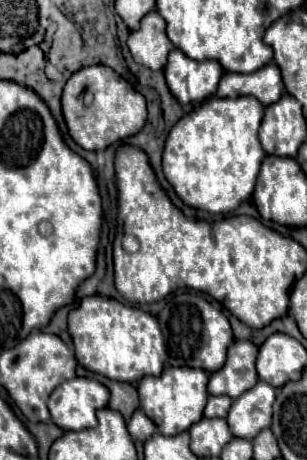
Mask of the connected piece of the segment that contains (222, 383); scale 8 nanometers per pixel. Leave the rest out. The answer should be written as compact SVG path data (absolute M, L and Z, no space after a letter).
M233 341L233 345L227 349L225 365L209 377L209 393L227 393L231 399L235 399L239 397L239 393L251 389L251 385L255 385L255 381L259 379L255 371L255 357L257 347L251 341Z

